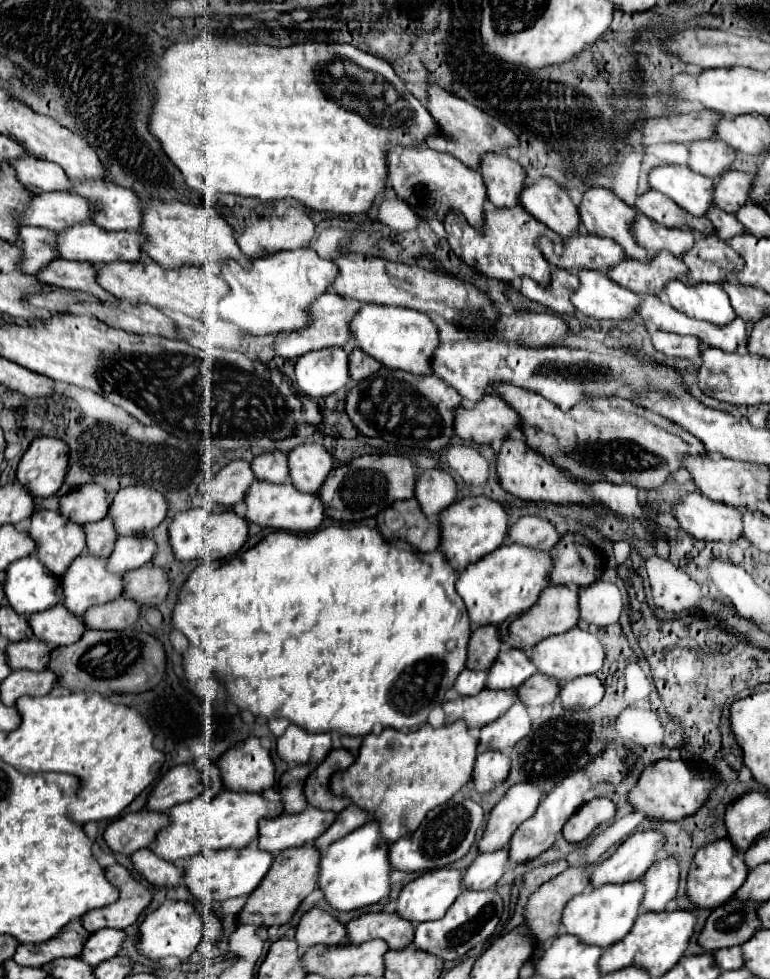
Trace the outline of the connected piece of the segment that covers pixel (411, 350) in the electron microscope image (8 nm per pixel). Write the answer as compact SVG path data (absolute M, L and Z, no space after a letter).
M361 305L349 323L351 335L357 341L357 347L373 355L379 363L389 369L401 369L415 375L431 373L431 355L439 345L435 323L421 311L391 307L391 305Z

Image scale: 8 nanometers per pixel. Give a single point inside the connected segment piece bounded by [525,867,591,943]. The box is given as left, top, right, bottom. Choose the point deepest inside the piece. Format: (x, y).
(543, 913)

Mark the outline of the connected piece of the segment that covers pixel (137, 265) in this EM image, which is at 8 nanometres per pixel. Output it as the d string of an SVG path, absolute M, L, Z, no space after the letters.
M143 255L139 261L113 261L113 263L99 263L95 265L97 271L97 283L115 295L117 299L129 299L133 303L149 303L153 307L167 307L173 311L181 311L193 319L199 319L203 311L207 314L207 303L217 301L227 293L227 285L213 277L213 291L205 287L205 281L201 277L201 269L195 265L181 265L177 269L163 267L157 261Z

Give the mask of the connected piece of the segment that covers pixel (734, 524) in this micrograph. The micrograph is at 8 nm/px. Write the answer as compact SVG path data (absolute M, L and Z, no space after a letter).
M697 491L681 495L673 503L671 513L681 529L695 539L735 541L741 537L741 513L725 503L711 501Z

